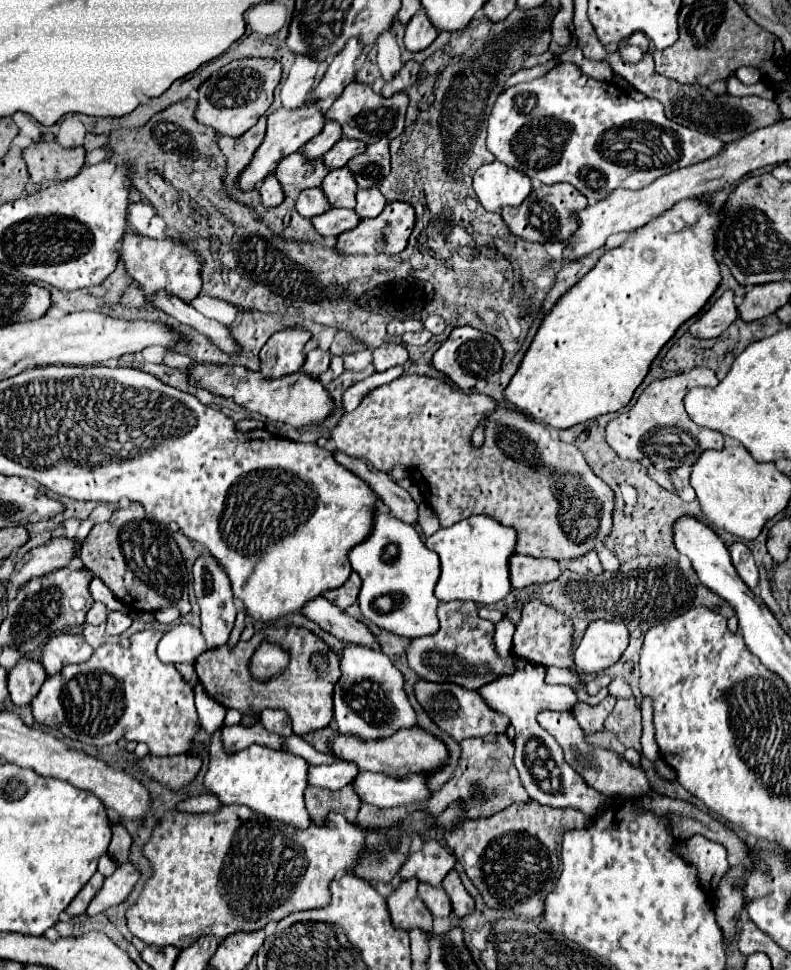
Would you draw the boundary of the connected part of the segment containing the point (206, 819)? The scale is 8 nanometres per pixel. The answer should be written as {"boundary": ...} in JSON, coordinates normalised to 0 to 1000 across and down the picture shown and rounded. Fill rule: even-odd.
{"boundary":[[[283,830],[276,838],[210,838],[207,844],[202,846],[202,851],[192,857],[190,867],[182,871],[182,881],[192,888],[195,892],[195,904],[187,906],[177,927],[172,929],[172,933],[167,937],[162,937],[159,947],[162,947],[162,958],[180,970],[190,972],[190,974],[200,974],[200,976],[210,976],[210,974],[223,974],[225,978],[235,978],[240,976],[253,964],[273,964],[278,968],[283,968],[291,962],[298,960],[321,960],[321,958],[331,958],[336,956],[341,949],[351,949],[372,939],[387,939],[387,937],[405,937],[410,933],[415,933],[415,929],[420,927],[420,921],[415,921],[415,912],[420,906],[432,904],[435,900],[440,900],[442,896],[450,894],[450,890],[455,888],[455,884],[465,877],[463,871],[463,855],[448,848],[440,848],[430,838],[417,838],[410,846],[407,853],[402,851],[392,851],[387,857],[377,857],[372,853],[364,851],[344,851],[344,846],[334,840],[321,838],[319,834],[314,834],[311,830]]]}

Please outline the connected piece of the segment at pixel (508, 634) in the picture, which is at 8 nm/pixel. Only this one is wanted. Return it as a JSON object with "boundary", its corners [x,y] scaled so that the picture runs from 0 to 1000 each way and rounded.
{"boundary":[[[637,636],[632,642],[627,642],[627,653],[625,653],[627,673],[635,679],[642,679],[647,673],[647,657],[650,657],[650,644],[645,642],[642,636]]]}

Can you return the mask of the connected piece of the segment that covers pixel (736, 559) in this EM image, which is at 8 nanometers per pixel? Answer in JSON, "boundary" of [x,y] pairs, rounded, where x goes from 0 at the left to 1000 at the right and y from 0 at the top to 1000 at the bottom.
{"boundary":[[[928,560],[920,566],[923,566],[923,572],[925,572],[925,580],[928,580],[930,589],[936,591],[938,599],[948,607],[956,607],[958,605],[958,599],[961,599],[961,591],[958,591],[958,585],[953,580],[951,568],[941,560]]]}

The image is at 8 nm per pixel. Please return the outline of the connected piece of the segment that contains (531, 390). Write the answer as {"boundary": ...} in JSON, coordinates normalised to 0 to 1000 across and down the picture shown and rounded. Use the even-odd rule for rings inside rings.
{"boundary":[[[867,205],[809,234],[802,244],[784,255],[766,259],[753,275],[690,325],[657,380],[637,403],[640,413],[662,426],[670,426],[680,436],[700,442],[716,442],[791,420],[837,356],[867,329],[890,316],[908,296],[910,277],[903,267],[903,240],[908,232],[910,220],[898,218],[898,213],[882,205]]]}

